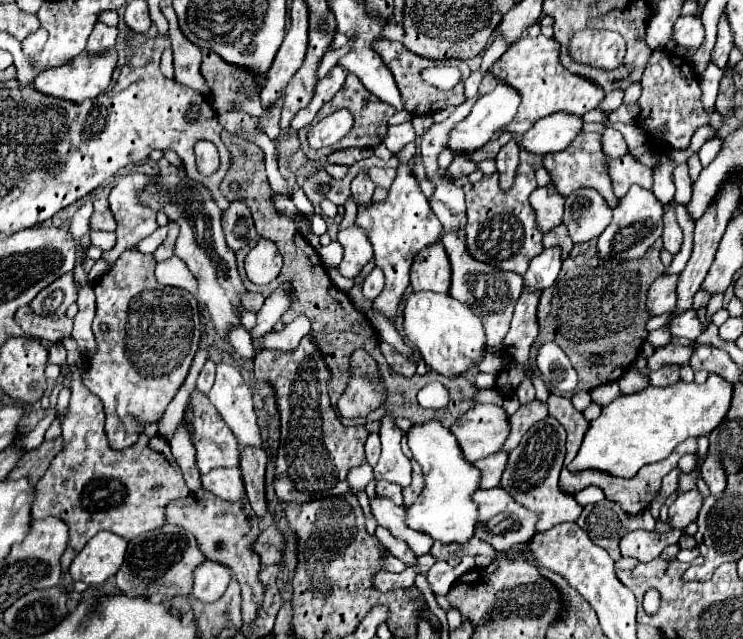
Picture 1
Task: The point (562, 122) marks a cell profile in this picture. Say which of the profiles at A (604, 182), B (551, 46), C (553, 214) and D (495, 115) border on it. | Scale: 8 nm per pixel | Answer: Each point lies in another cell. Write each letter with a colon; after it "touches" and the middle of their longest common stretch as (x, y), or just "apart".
A: touches (565, 147)
B: touches (549, 115)
C: apart
D: apart

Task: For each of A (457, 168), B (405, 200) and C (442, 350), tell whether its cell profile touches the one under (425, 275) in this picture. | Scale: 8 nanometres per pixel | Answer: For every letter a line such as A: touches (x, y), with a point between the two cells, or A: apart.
A: apart
B: touches (415, 255)
C: touches (431, 291)

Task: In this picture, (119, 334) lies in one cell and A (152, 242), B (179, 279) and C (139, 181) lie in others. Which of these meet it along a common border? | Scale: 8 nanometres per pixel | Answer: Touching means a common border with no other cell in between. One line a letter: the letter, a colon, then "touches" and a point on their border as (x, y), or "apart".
A: touches (140, 251)
B: touches (170, 285)
C: touches (121, 254)

